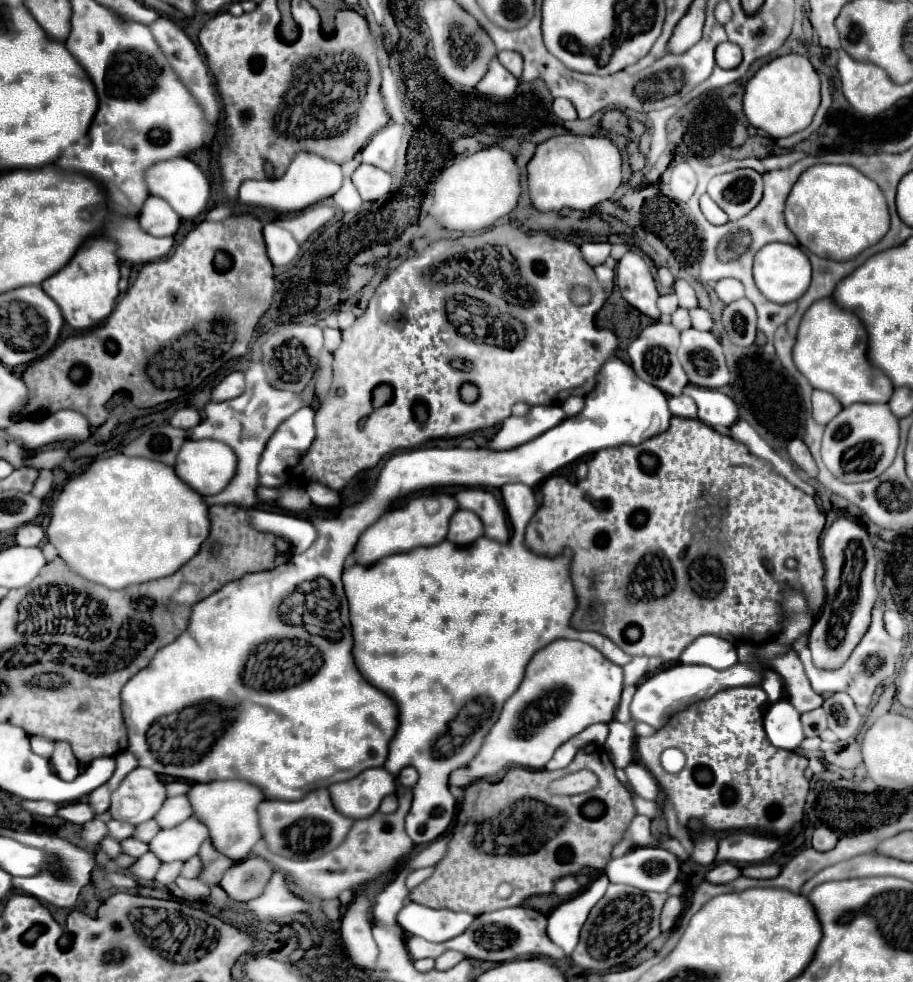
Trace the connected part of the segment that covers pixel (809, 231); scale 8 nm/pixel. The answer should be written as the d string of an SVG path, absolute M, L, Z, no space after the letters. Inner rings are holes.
M816 164L800 174L786 198L784 218L802 248L828 260L856 258L862 250L876 244L890 226L880 188L846 164Z

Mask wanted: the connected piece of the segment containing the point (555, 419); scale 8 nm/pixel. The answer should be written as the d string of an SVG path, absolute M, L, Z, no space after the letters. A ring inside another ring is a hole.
M532 406L524 416L510 416L502 422L498 434L488 442L492 450L510 450L516 448L538 434L564 422L566 412L560 406Z

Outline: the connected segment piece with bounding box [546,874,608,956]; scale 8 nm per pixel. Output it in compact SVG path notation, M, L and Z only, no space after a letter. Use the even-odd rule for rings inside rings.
M602 874L598 880L594 880L590 886L584 888L584 892L578 892L572 900L562 902L550 916L548 916L548 938L556 942L564 950L566 956L572 954L572 950L578 944L580 928L586 922L588 912L592 906L604 896L608 886L608 878Z

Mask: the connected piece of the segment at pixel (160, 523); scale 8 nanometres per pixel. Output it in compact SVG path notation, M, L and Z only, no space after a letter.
M114 454L114 456L108 456L108 458L98 458L94 460L86 472L70 478L64 488L60 490L60 494L54 498L52 502L52 510L50 510L50 524L46 528L46 536L48 536L48 542L58 550L58 556L68 564L68 568L76 574L80 574L82 578L94 582L94 584L102 584L110 590L122 590L126 586L132 586L132 584L142 584L142 582L148 582L148 580L158 580L158 578L164 578L164 576L170 576L174 574L182 564L186 564L198 550L200 550L200 544L206 540L208 536L208 506L202 502L202 496L198 492L194 492L190 486L186 486L176 474L174 474L174 468L172 466L166 466L162 462L156 462L156 460L148 460L148 458L132 458L132 456L126 456L126 454Z

